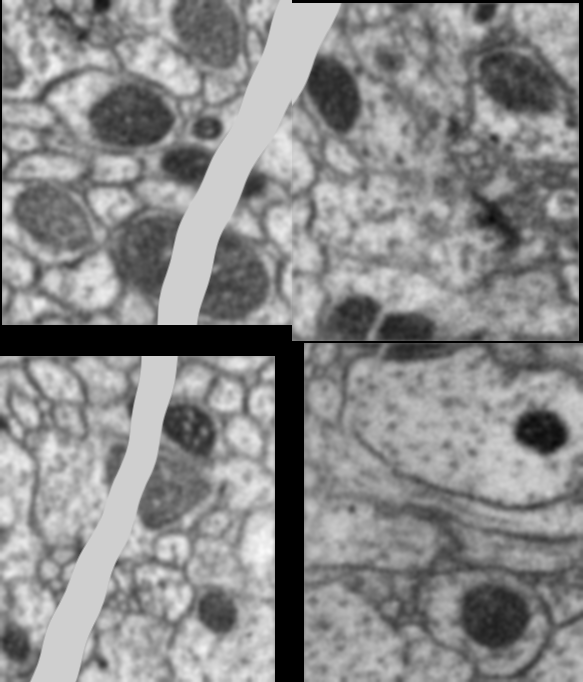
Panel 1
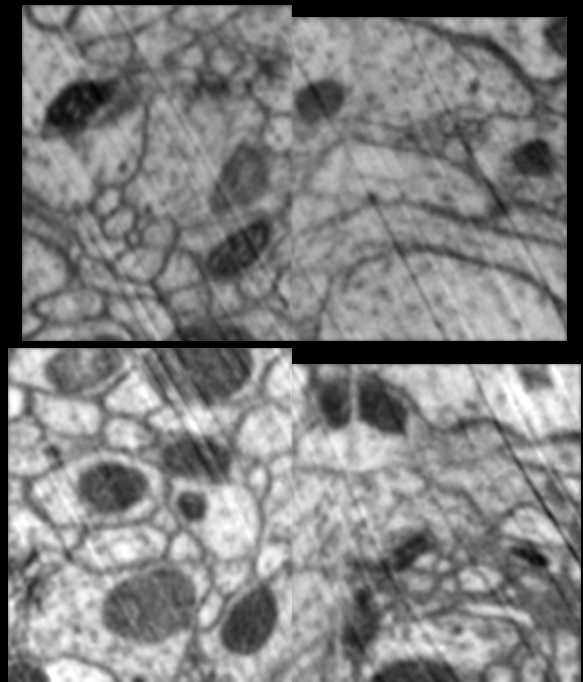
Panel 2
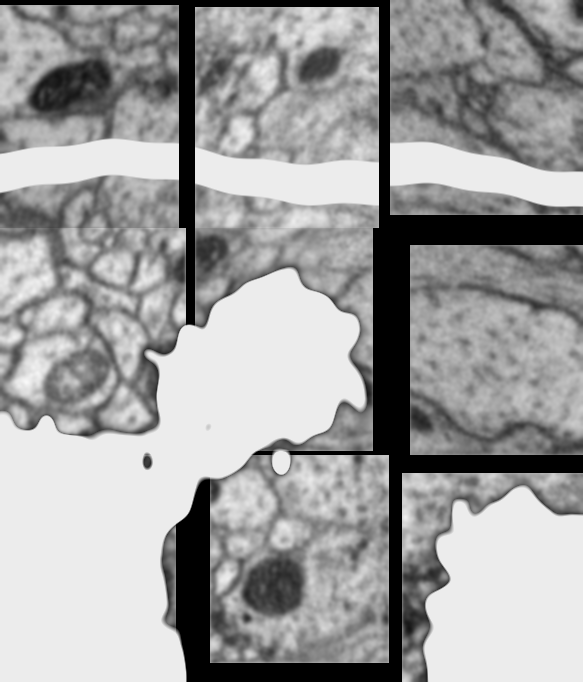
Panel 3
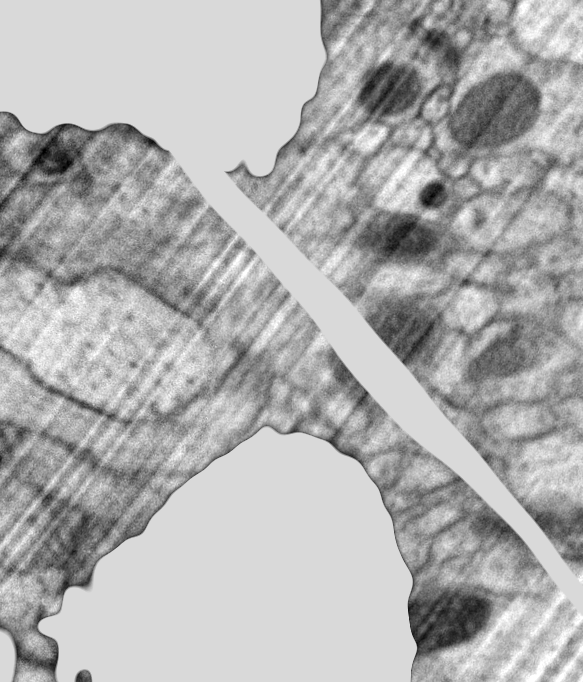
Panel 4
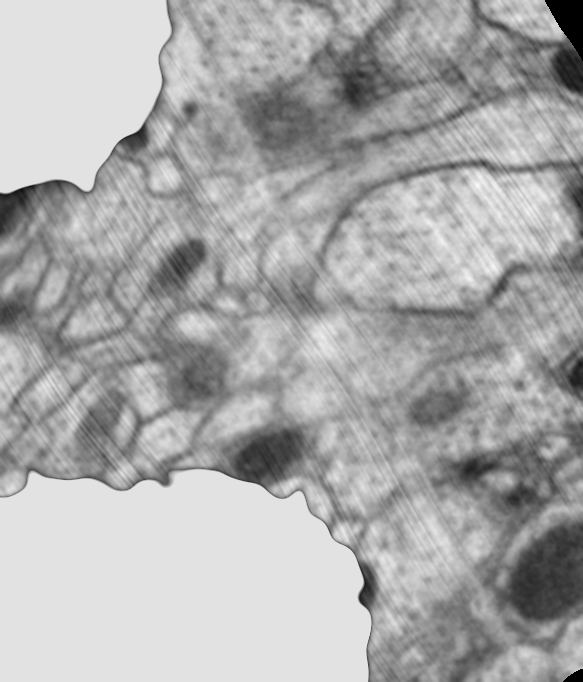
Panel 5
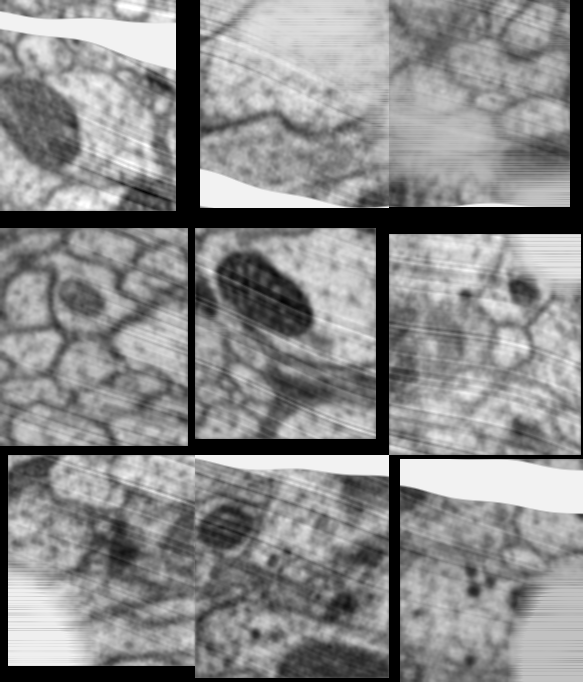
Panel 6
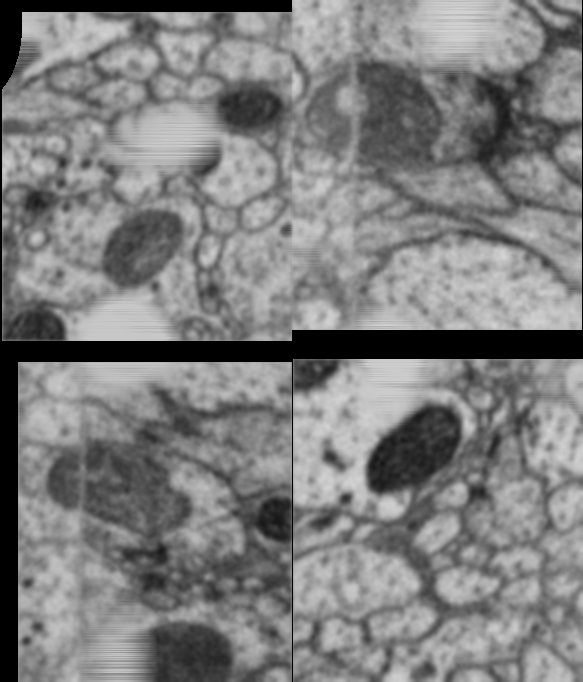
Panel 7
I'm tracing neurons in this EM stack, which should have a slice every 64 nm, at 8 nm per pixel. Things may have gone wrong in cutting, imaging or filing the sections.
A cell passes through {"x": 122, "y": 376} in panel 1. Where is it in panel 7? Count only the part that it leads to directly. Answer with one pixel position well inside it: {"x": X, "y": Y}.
{"x": 511, "y": 563}

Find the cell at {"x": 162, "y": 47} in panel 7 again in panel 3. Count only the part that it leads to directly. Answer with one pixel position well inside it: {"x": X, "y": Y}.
{"x": 127, "y": 412}

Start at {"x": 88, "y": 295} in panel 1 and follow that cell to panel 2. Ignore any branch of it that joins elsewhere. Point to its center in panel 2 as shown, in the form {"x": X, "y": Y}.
{"x": 154, "y": 324}

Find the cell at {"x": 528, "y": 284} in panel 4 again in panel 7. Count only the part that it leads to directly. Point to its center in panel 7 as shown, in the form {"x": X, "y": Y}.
{"x": 137, "y": 60}

